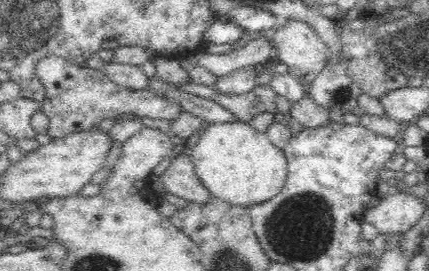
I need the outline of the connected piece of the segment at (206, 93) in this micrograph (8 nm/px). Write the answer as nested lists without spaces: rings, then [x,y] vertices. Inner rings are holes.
[[[193,82],[179,89],[183,93],[216,102],[231,112],[240,122],[248,123],[256,115],[265,112],[275,113],[277,93],[273,92],[268,84],[255,87],[253,91],[237,96],[223,95],[211,86],[198,85]]]

